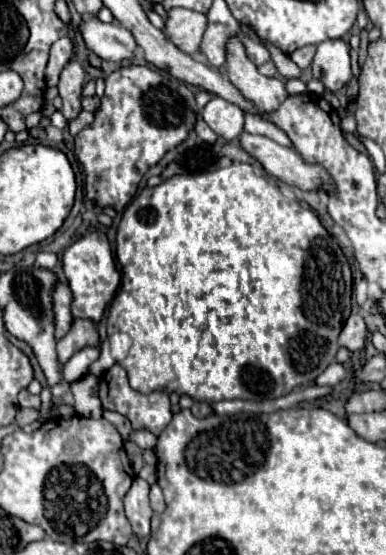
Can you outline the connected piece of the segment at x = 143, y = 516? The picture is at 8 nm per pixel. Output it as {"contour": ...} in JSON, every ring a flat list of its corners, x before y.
{"contour":[[134,479,126,499,124,499,124,509,126,517,132,525,132,531,136,533,138,539,150,537,150,517,152,517,152,507,150,507,150,485,144,479]]}

